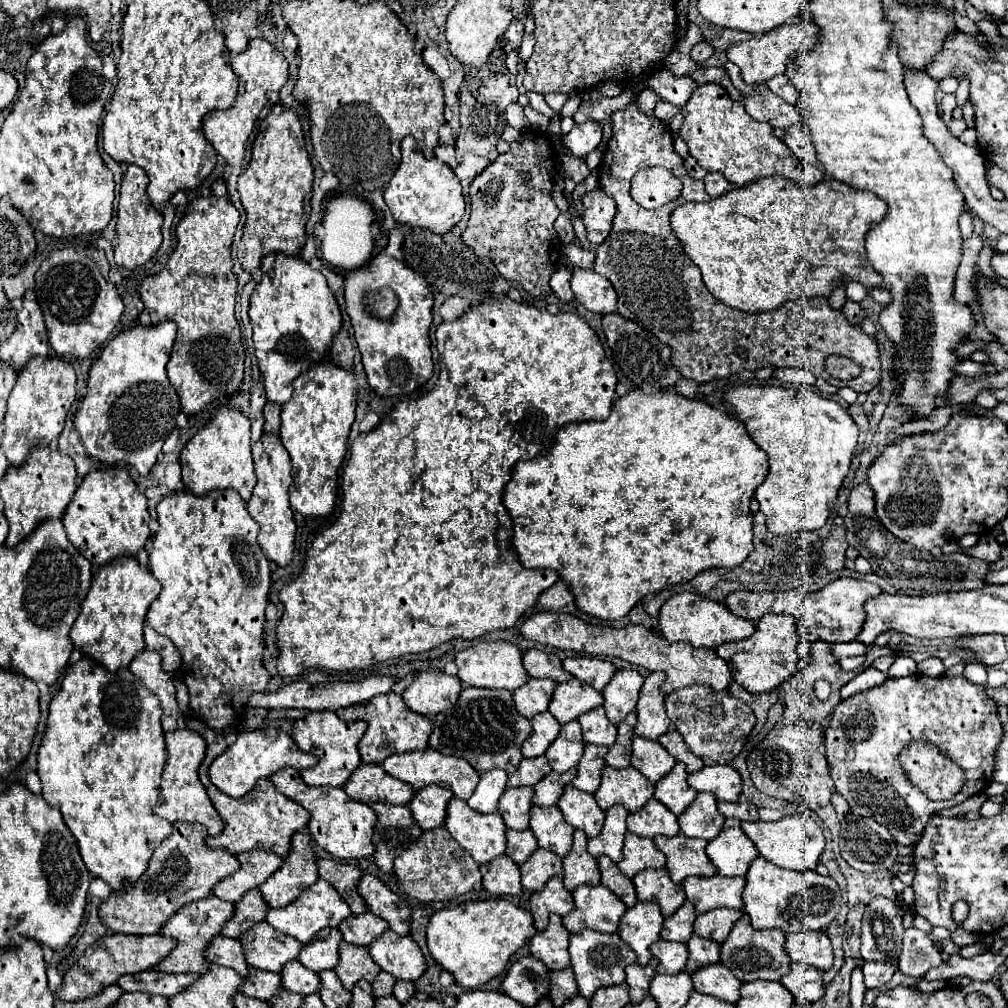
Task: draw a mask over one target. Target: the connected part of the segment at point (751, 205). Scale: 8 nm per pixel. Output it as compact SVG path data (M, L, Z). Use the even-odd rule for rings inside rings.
M764 177L746 187L728 191L708 203L684 203L672 217L672 229L686 255L702 271L708 291L722 303L748 311L772 311L790 299L830 297L832 289L844 281L858 281L866 289L880 287L880 275L866 259L866 233L882 221L886 203L868 191L852 189L836 179L824 179L820 185L802 187L786 177Z

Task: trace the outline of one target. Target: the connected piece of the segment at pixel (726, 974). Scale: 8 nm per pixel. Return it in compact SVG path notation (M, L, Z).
M722 963L704 965L702 969L696 969L692 975L692 985L698 993L718 997L722 1001L734 1003L740 999L740 981L732 977L732 971L728 971Z

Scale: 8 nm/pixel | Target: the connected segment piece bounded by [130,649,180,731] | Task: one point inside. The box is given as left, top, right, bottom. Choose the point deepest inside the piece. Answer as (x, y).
(147, 665)

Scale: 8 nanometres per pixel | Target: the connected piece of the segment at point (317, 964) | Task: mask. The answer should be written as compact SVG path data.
M328 929L328 935L318 935L314 941L302 945L298 961L312 969L312 971L324 971L336 967L336 949L340 945L342 937L338 929Z

